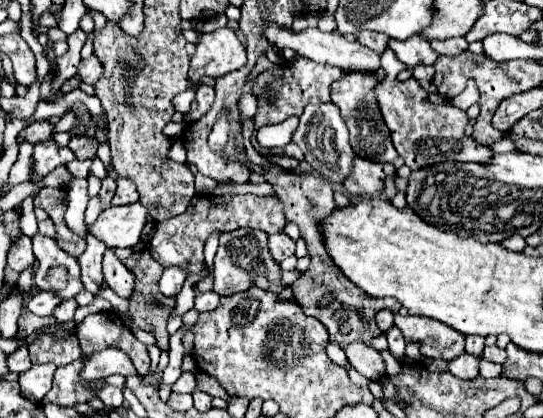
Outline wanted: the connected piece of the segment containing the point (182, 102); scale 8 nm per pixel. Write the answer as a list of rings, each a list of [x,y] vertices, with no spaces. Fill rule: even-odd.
[[[188,88],[186,92],[182,92],[182,94],[178,94],[178,96],[174,98],[174,106],[176,106],[176,110],[180,110],[182,114],[186,114],[186,112],[190,110],[192,100],[194,100],[194,90]]]

